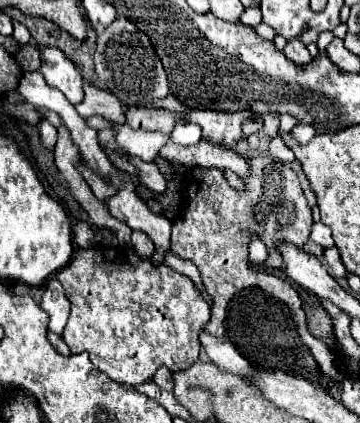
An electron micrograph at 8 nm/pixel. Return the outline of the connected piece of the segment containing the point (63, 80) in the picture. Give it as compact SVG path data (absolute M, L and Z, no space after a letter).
M44 46L40 50L40 74L44 76L46 84L60 90L70 104L80 104L84 100L84 78L76 64L68 60L62 50Z

